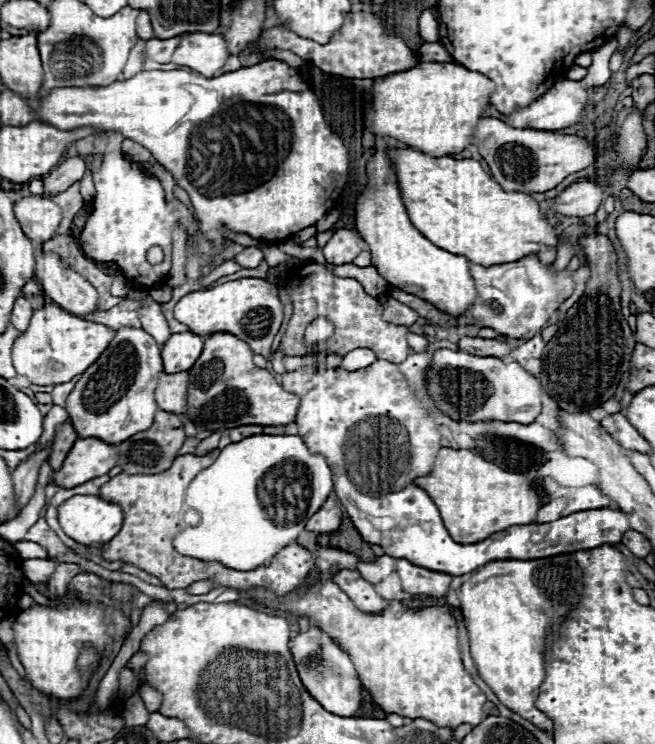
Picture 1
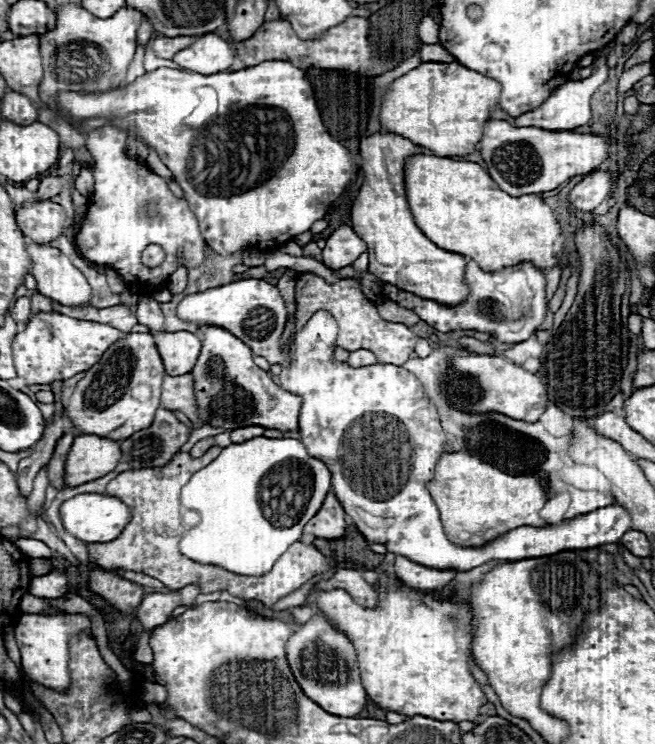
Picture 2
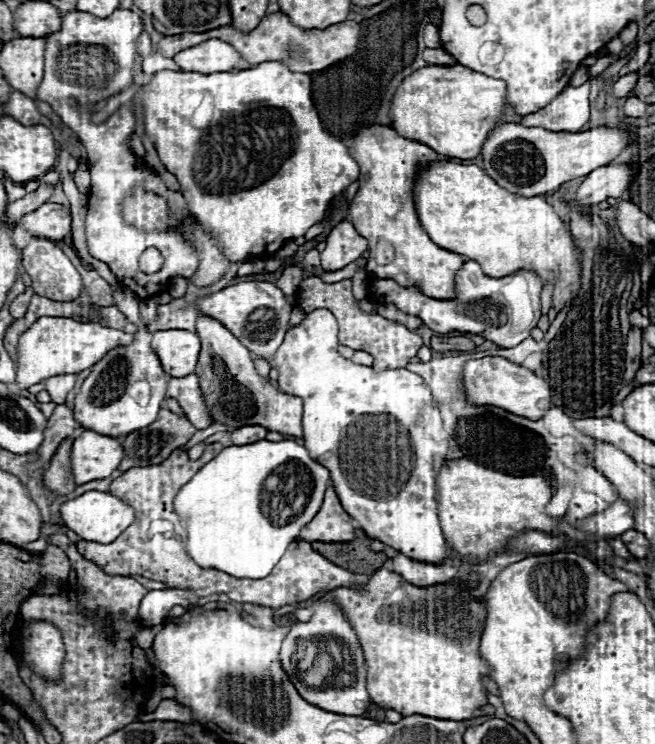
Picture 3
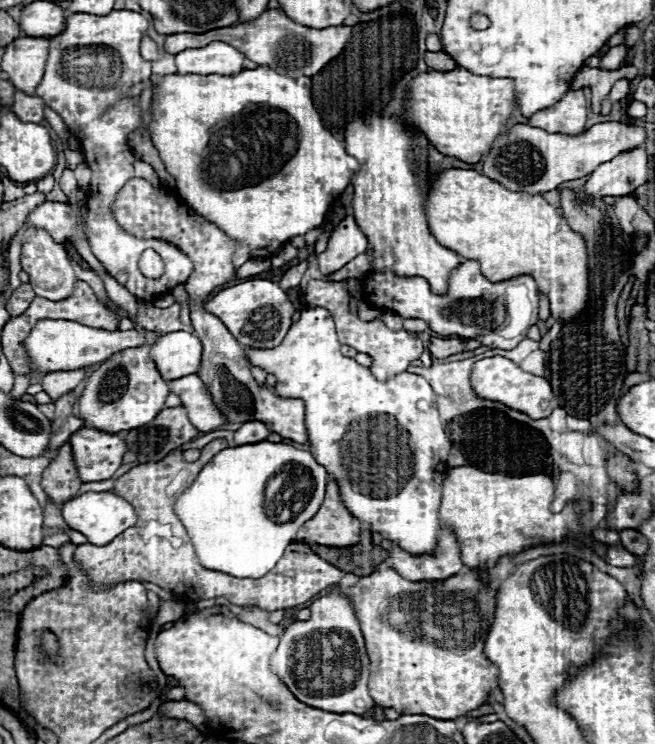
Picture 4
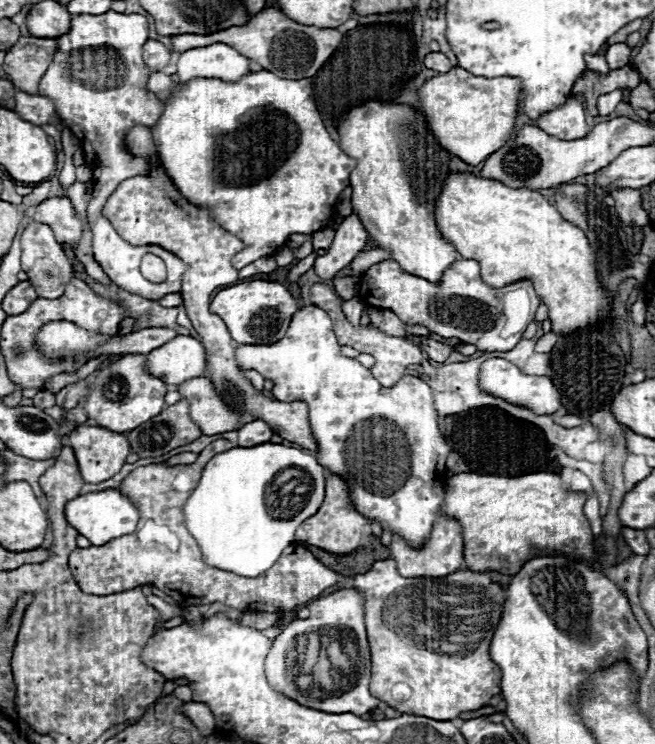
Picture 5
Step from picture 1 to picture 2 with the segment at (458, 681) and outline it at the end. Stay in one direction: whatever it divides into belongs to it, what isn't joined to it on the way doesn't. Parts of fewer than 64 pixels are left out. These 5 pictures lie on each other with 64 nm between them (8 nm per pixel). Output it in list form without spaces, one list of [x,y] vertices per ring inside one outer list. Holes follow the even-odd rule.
[[[392,578],[392,584],[378,582],[378,598],[380,604],[376,608],[364,608],[354,602],[354,598],[342,590],[318,590],[312,592],[306,602],[308,606],[316,606],[322,610],[330,620],[334,620],[334,626],[342,628],[346,636],[354,642],[358,650],[358,664],[362,668],[362,684],[370,696],[382,710],[392,710],[404,716],[426,716],[434,720],[450,720],[450,722],[474,722],[478,718],[480,706],[484,706],[488,700],[476,682],[476,678],[470,672],[468,660],[472,658],[472,642],[476,636],[476,620],[472,616],[472,610],[468,602],[450,602],[450,596],[444,600],[438,600],[430,592],[420,592],[414,588],[408,588],[404,584],[394,586],[396,580]]]

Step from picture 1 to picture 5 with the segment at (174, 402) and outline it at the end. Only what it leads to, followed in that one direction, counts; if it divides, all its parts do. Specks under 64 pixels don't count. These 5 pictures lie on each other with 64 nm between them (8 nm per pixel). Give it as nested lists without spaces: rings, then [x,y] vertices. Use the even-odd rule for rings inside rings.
[[[210,378],[188,380],[176,388],[182,398],[190,400],[190,416],[206,436],[224,434],[240,428],[240,414],[228,406]]]

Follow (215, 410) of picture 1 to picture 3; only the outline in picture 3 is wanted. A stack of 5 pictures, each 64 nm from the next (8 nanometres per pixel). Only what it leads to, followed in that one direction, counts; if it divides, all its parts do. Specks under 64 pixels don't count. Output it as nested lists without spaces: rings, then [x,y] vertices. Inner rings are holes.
[[[198,314],[196,334],[202,340],[196,376],[200,378],[208,412],[216,422],[234,428],[262,424],[270,432],[302,438],[302,400],[298,396],[282,394],[278,388],[272,388],[268,378],[260,378],[256,374],[250,350],[242,346],[240,340],[232,336],[218,320]]]

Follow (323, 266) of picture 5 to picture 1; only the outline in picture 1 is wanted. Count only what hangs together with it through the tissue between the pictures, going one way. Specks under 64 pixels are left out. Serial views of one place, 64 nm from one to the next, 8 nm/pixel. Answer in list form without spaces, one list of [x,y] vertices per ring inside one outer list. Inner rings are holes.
[[[336,230],[330,242],[322,248],[324,258],[328,264],[340,266],[340,264],[350,264],[360,252],[362,252],[362,242],[356,232],[352,230]]]

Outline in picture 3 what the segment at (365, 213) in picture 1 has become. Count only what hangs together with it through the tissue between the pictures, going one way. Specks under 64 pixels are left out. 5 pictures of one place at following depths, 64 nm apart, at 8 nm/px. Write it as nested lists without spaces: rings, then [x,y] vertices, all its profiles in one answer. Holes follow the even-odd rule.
[[[364,126],[354,130],[348,152],[360,164],[358,192],[350,204],[352,222],[360,236],[368,240],[368,274],[392,278],[398,284],[420,286],[428,296],[450,300],[454,296],[454,272],[462,268],[464,258],[456,252],[436,246],[420,224],[414,206],[414,178],[416,172],[434,160],[450,160],[436,154],[422,142],[414,142],[396,134],[392,126]]]

